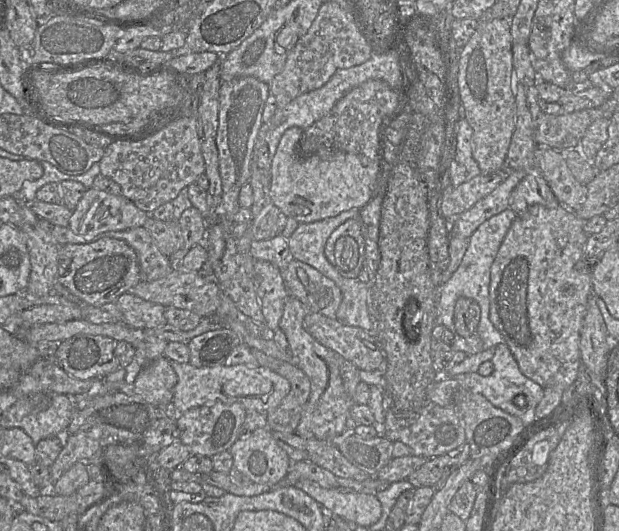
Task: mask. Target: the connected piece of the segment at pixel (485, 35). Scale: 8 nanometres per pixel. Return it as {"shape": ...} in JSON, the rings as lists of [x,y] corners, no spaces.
{"shape":[[[496,18],[479,23],[474,34],[460,51],[459,94],[465,118],[473,129],[473,158],[483,174],[492,174],[504,169],[516,127],[512,44],[510,20]]]}

